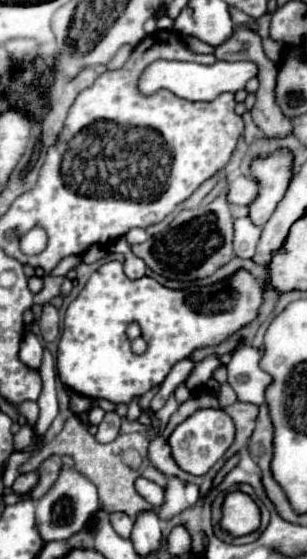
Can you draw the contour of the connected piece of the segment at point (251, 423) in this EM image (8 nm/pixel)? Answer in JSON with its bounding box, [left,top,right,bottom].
[225,403,259,447]

